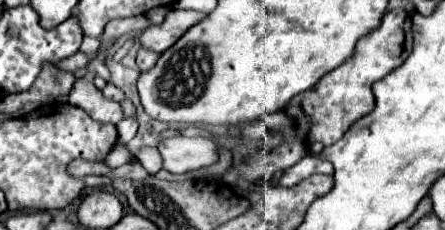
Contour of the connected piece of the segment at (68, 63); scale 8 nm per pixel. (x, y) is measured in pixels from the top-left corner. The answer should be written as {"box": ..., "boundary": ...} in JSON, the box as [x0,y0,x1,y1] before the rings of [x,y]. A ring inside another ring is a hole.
{"box":[57,51,95,73],"boundary":[[[77,51],[75,55],[71,55],[71,57],[63,59],[63,61],[59,61],[59,63],[57,63],[57,67],[59,67],[61,71],[69,71],[69,73],[75,73],[77,69],[85,67],[85,65],[87,65],[87,63],[89,63],[93,57],[95,57],[95,55],[85,55],[85,53]]]}

